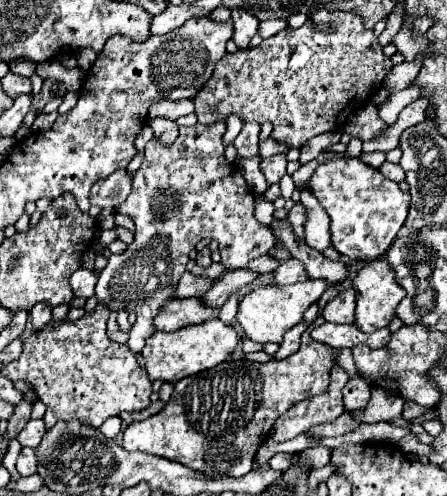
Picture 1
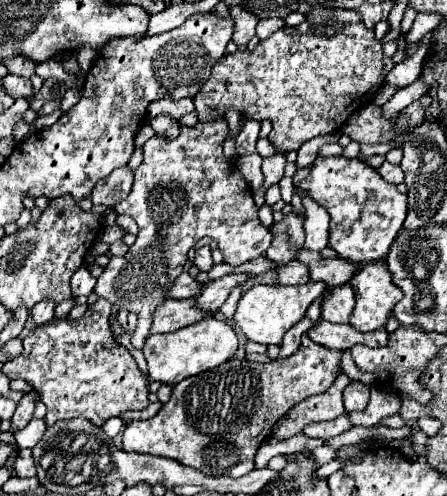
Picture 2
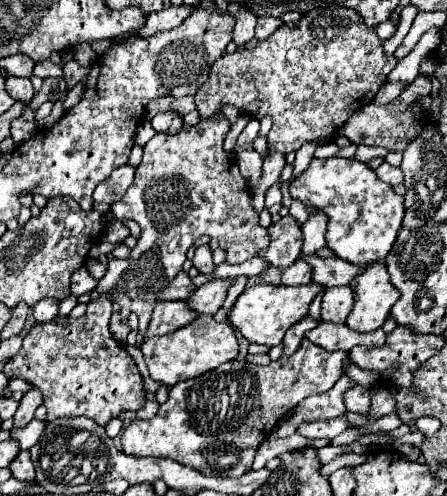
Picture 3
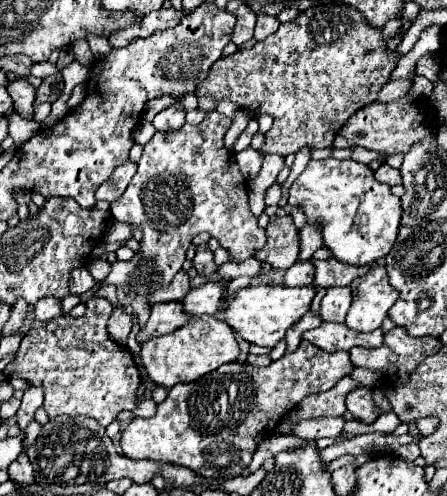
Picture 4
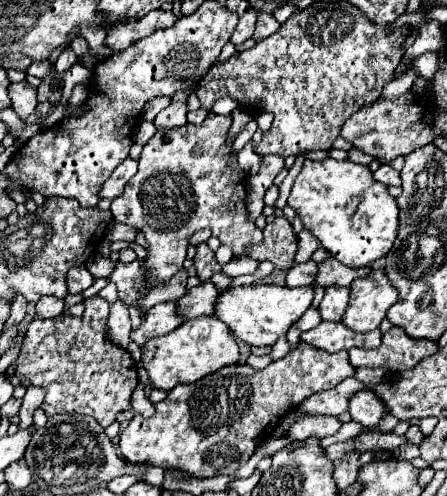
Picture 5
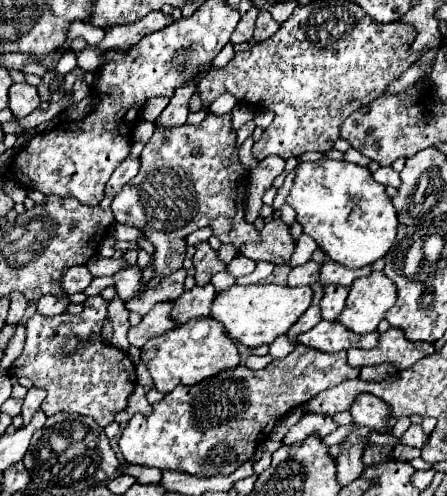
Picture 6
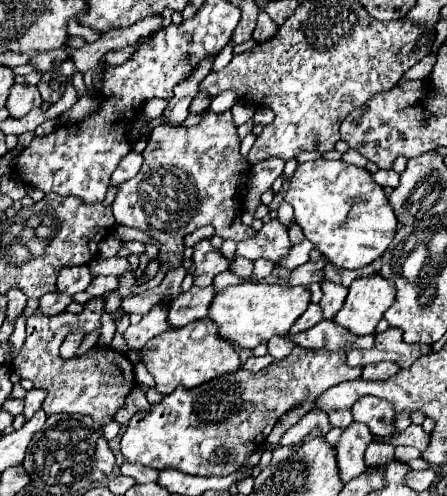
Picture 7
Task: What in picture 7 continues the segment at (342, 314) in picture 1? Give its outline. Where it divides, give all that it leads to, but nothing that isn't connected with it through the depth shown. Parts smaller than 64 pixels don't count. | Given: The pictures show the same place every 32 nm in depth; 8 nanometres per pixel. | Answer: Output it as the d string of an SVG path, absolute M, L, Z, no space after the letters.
M322 282L322 300L320 300L320 306L324 310L324 318L332 320L334 312L338 312L346 300L346 294L348 294L348 288L346 286L340 286L340 284L334 284L334 282Z

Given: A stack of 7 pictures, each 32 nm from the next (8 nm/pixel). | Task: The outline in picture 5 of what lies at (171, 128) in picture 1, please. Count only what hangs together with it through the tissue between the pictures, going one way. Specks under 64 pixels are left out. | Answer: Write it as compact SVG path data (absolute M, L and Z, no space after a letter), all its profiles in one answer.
M180 90L176 92L176 96L172 96L172 102L168 108L164 108L154 124L156 128L176 128L176 126L184 126L186 124L186 100L192 94L192 90Z

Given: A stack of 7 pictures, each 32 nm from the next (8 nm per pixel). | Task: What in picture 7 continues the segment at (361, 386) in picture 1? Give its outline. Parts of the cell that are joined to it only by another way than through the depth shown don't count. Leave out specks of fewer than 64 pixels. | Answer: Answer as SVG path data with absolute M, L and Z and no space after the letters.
M362 396L352 406L352 414L354 414L354 420L360 420L362 424L366 424L374 436L392 436L396 432L394 408L388 400L380 402L380 398Z

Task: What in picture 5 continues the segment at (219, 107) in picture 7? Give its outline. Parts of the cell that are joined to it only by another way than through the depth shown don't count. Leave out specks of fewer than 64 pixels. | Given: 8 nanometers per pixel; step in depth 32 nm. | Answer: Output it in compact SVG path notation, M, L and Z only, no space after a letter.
M224 96L224 98L220 98L214 106L212 106L212 110L216 112L216 114L232 114L232 110L238 106L238 102L236 100L232 100L230 96Z

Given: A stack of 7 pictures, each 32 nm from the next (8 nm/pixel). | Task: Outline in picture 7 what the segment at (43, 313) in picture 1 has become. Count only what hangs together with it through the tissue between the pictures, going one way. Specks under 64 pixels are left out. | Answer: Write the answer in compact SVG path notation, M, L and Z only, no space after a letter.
M50 292L50 294L44 294L40 298L40 310L44 314L58 314L58 312L64 312L68 304L72 304L74 298L68 296L68 294L62 294L62 292Z

